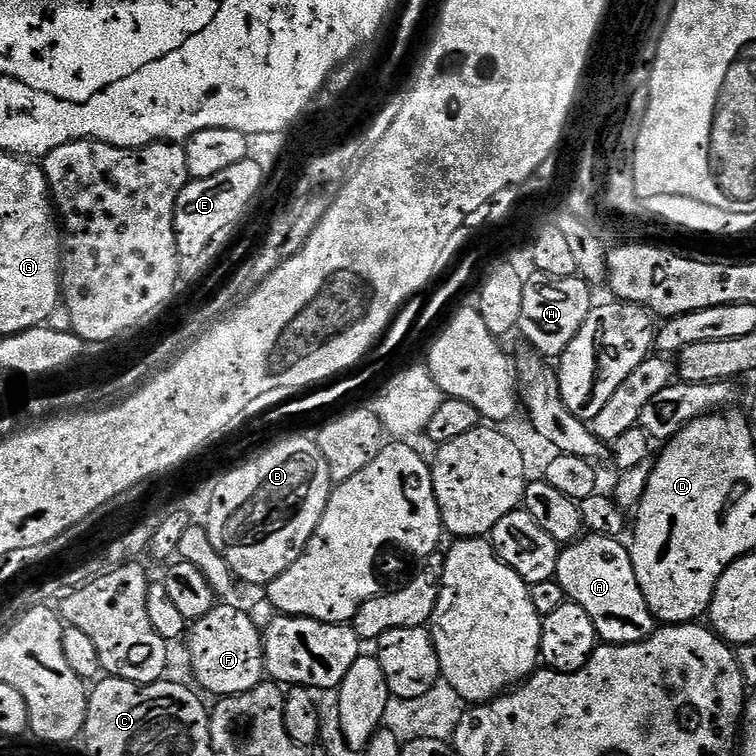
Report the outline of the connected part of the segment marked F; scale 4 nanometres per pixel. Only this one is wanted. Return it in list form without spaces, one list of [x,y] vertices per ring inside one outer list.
[[[232,602],[217,603],[215,608],[206,614],[206,618],[195,621],[191,625],[190,635],[186,643],[190,656],[193,659],[193,674],[195,683],[201,684],[208,692],[213,692],[213,697],[223,698],[225,696],[237,696],[246,690],[254,690],[265,679],[264,670],[264,637],[261,625],[256,625],[246,613],[234,605]]]

